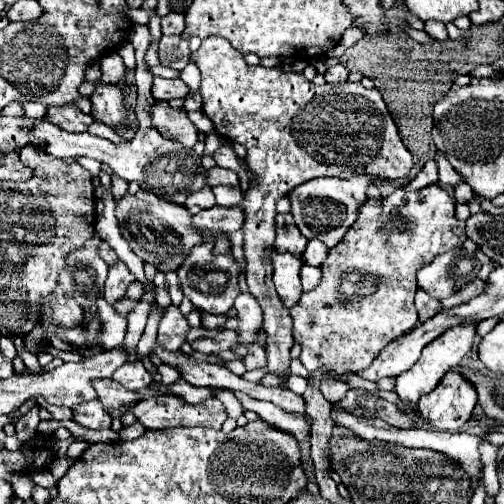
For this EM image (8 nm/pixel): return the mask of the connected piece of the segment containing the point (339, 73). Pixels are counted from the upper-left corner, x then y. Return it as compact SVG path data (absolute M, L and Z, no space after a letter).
M334 65L334 67L326 69L324 79L326 79L328 83L340 83L340 81L346 81L346 79L348 79L348 71L346 71L342 65Z

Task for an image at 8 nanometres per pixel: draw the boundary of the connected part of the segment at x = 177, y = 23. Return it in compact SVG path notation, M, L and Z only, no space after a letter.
M170 11L162 17L162 33L164 35L180 35L184 31L184 13Z

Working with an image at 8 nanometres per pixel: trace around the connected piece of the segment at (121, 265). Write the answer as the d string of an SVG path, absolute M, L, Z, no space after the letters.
M116 261L114 265L110 265L108 279L106 279L106 285L104 285L104 297L108 299L108 303L118 301L132 281L136 281L136 277L126 267L124 261Z

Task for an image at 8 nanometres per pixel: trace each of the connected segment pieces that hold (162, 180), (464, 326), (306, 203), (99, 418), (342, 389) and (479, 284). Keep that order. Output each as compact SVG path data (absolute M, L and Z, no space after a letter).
M134 25L134 29L132 29L128 37L128 40L135 46L137 62L134 73L136 73L136 89L138 89L136 115L138 115L140 129L134 135L134 139L130 139L126 143L120 143L120 145L114 145L108 139L90 135L86 131L84 133L68 133L68 131L60 129L60 127L52 125L46 119L38 119L36 121L34 135L46 145L46 153L50 153L50 155L54 155L58 159L70 159L70 157L90 157L90 159L96 159L96 161L112 167L112 171L118 177L126 179L128 183L136 181L144 191L152 191L154 195L160 195L164 199L170 199L170 201L176 201L176 203L184 203L188 195L192 195L192 193L196 193L196 191L206 187L206 183L204 183L206 169L202 167L200 157L192 153L192 149L188 149L182 143L176 143L172 139L164 139L156 131L156 127L152 127L148 111L144 111L146 109L144 105L148 101L152 101L150 85L152 85L154 77L152 77L152 73L150 73L150 69L148 69L148 65L146 65L144 60L151 38L150 31L146 25Z
M460 323L460 325L444 331L444 335L440 335L432 343L428 343L424 347L420 359L408 371L404 371L404 375L400 375L396 379L396 393L404 401L410 401L410 403L416 403L420 399L420 395L430 393L438 385L438 381L470 353L472 343L474 343L474 335L476 335L476 323Z
M354 175L350 179L336 179L336 177L322 177L304 183L288 193L292 199L292 215L306 239L320 239L326 247L334 247L340 243L348 227L358 219L358 209L366 203L366 191L370 185L380 185L380 179L374 175Z
M90 401L90 403L78 405L74 409L74 415L76 415L76 421L80 421L80 417L82 417L82 425L88 429L108 429L112 423L112 417L104 411L100 401Z
M326 377L326 379L322 381L320 391L322 391L322 395L324 395L330 403L338 403L340 399L344 399L344 395L346 395L346 391L348 391L348 385L346 385L346 383L340 383L340 381L334 379L334 377Z
M474 279L474 281L466 283L460 291L456 291L456 295L440 301L442 311L448 311L448 309L452 309L452 307L456 307L456 305L460 305L460 303L468 303L468 299L478 297L480 291L484 291L484 283L486 283L486 281L482 281L482 279Z

